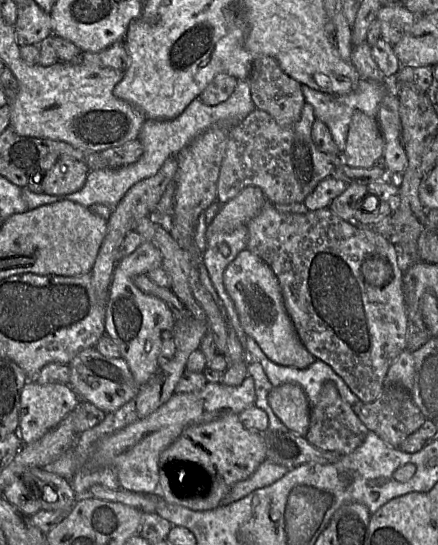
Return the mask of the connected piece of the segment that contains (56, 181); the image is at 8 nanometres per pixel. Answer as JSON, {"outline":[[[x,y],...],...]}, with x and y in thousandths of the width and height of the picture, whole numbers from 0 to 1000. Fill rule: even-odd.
{"outline":[[[137,286],[98,323],[98,354],[137,360],[180,350],[201,319],[203,310],[192,299],[155,286]]]}

